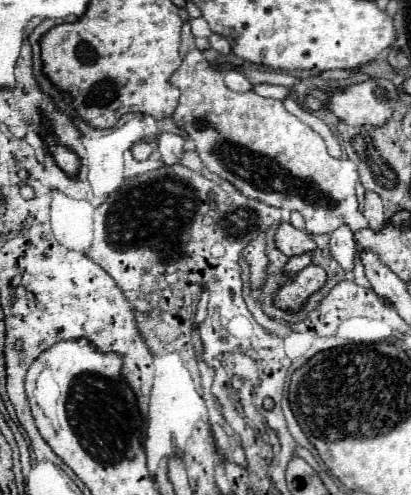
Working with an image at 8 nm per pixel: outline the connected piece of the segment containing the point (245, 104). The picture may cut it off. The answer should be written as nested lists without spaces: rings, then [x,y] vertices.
[[[188,22],[182,26],[180,56],[182,66],[170,78],[170,82],[180,90],[180,102],[172,114],[172,120],[188,134],[190,140],[194,140],[196,152],[210,172],[228,180],[240,194],[248,198],[282,198],[284,208],[298,210],[304,216],[308,234],[332,234],[340,224],[348,224],[354,232],[368,228],[366,218],[358,212],[358,200],[354,192],[358,172],[352,160],[332,158],[326,152],[322,136],[292,116],[280,100],[262,98],[254,92],[248,92],[252,90],[252,84],[238,70],[224,72],[222,80],[222,74],[208,68],[206,58],[200,50],[196,50]]]

